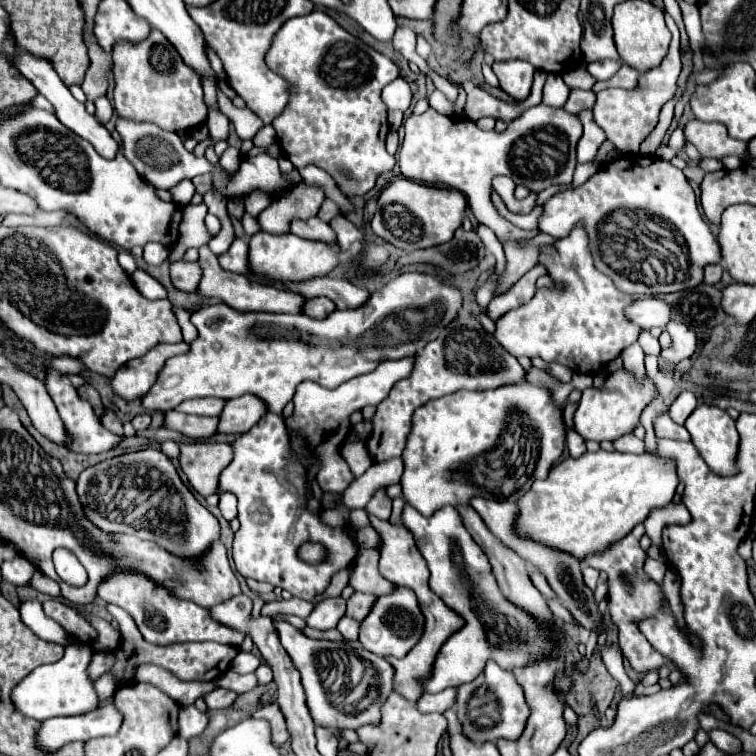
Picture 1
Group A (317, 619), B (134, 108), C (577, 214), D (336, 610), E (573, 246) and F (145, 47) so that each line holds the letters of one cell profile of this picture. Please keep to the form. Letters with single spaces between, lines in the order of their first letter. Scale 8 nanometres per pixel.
A D
B F
C
E

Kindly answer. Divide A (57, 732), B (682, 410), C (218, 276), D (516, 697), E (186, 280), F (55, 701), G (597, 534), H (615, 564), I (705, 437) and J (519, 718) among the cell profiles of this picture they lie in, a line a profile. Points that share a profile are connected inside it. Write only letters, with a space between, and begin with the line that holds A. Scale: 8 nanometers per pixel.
A
B
C
D J
E
F
G
H
I

